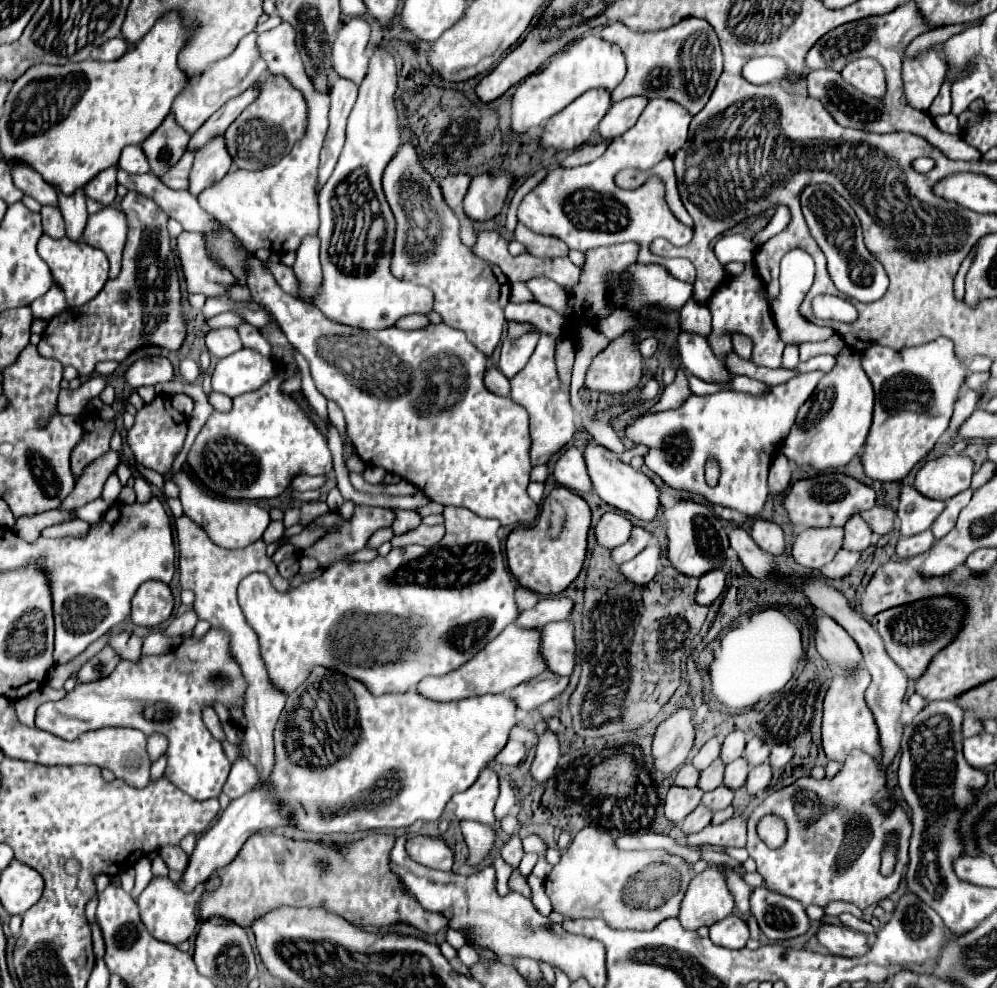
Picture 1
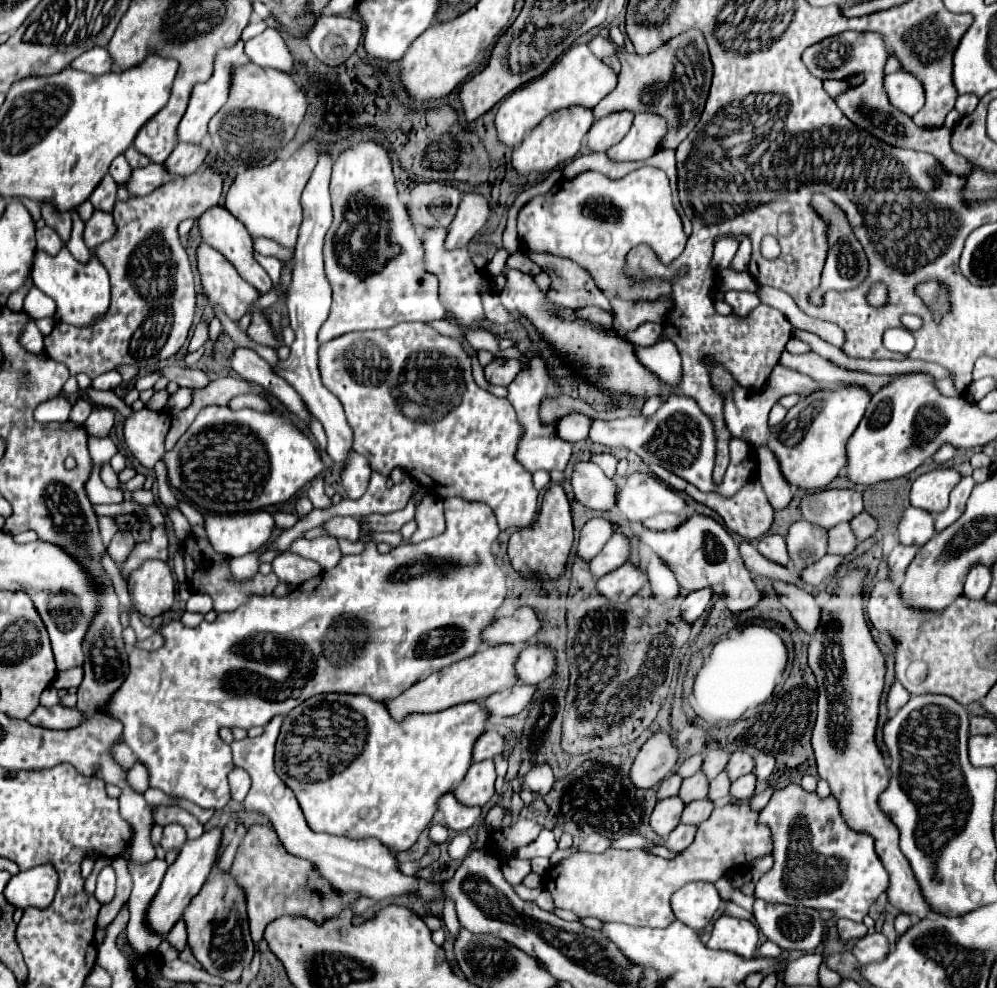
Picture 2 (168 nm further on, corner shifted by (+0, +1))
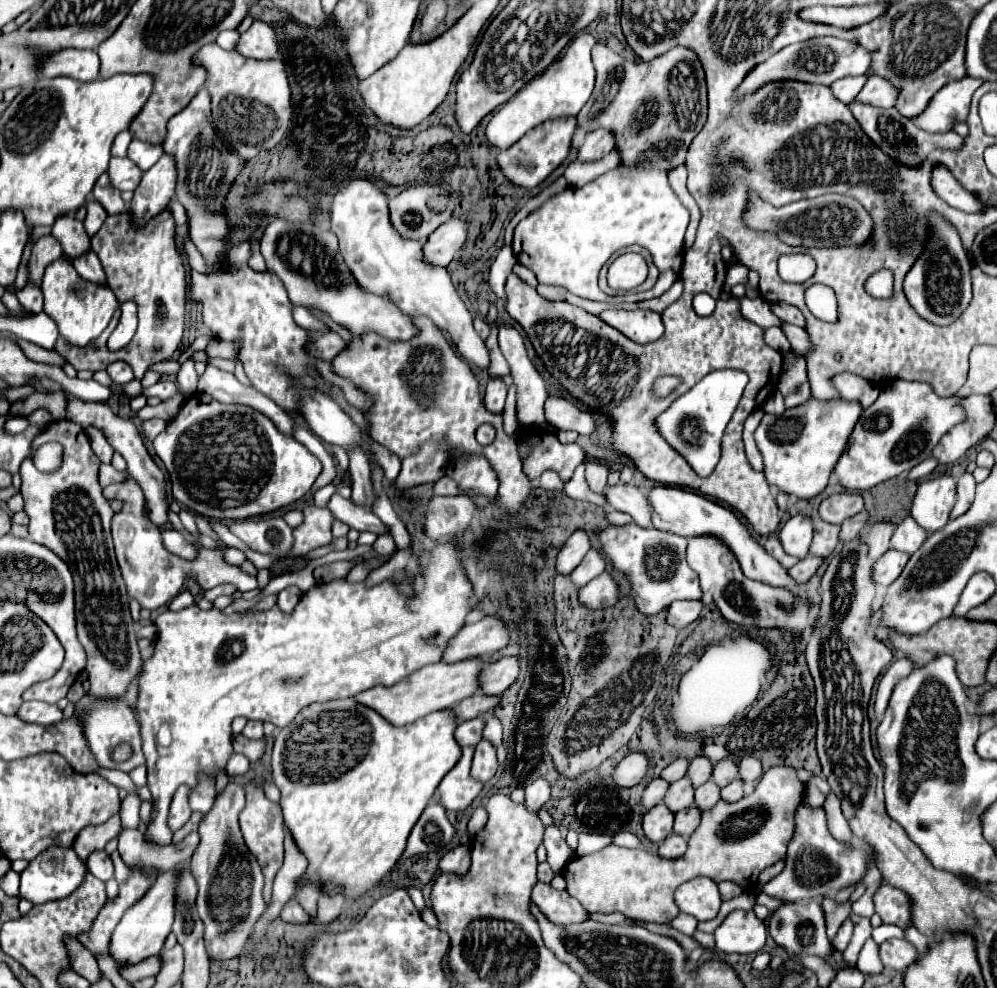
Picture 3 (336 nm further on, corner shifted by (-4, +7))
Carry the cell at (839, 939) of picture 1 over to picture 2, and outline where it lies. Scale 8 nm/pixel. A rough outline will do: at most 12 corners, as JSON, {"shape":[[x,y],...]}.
{"shape":[[883,933],[867,935],[853,947],[861,965],[889,955],[891,945]]}

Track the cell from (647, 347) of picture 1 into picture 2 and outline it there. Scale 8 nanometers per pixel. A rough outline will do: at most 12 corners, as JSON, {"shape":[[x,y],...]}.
{"shape":[[643,323],[629,331],[627,339],[635,345],[655,345],[661,335],[659,323]]}

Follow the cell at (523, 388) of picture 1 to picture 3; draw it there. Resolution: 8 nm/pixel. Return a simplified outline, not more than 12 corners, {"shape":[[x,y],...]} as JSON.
{"shape":[[523,427],[517,443],[523,471],[537,479],[545,469],[567,481],[585,461],[577,443],[545,443]]}

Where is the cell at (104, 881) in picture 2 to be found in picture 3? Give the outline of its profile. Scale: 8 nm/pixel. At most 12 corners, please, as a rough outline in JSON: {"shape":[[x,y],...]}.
{"shape":[[105,851],[87,859],[87,869],[101,881],[113,879],[113,861]]}

